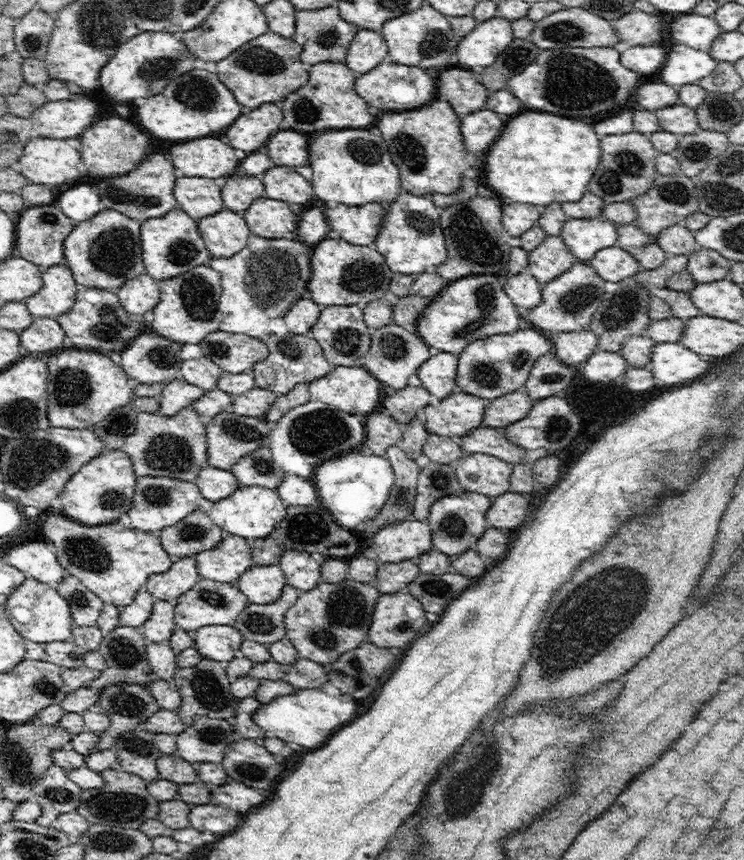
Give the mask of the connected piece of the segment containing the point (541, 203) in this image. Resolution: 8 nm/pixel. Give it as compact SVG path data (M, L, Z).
M528 112L505 124L502 136L495 140L483 159L486 162L486 182L496 195L512 202L536 204L540 209L551 202L578 202L600 162L600 140L592 126L560 118L554 114Z

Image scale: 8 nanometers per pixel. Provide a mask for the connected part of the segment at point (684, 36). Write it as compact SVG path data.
M693 12L678 14L671 26L675 41L707 52L711 49L712 42L722 32L714 15L700 16Z

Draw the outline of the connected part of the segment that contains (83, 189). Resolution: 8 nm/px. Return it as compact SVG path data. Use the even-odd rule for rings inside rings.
M80 184L76 188L62 188L56 204L74 226L92 218L103 209L99 193L88 184Z

